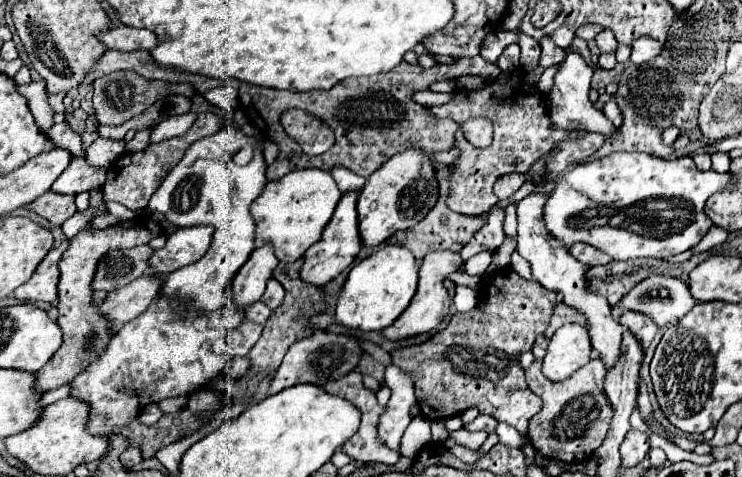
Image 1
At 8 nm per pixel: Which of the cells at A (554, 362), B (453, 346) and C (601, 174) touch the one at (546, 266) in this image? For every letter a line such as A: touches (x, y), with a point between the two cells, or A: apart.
A: touches (589, 337)
B: touches (544, 286)
C: touches (548, 230)

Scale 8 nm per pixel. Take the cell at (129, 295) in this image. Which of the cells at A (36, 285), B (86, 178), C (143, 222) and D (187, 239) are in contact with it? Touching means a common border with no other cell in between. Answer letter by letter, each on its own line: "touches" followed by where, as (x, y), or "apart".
A: apart
B: apart
C: touches (104, 319)
D: touches (154, 275)

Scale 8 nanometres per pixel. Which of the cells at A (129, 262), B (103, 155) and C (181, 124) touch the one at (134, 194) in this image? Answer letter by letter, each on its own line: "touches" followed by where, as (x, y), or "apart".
A: apart
B: touches (115, 160)
C: touches (177, 135)

